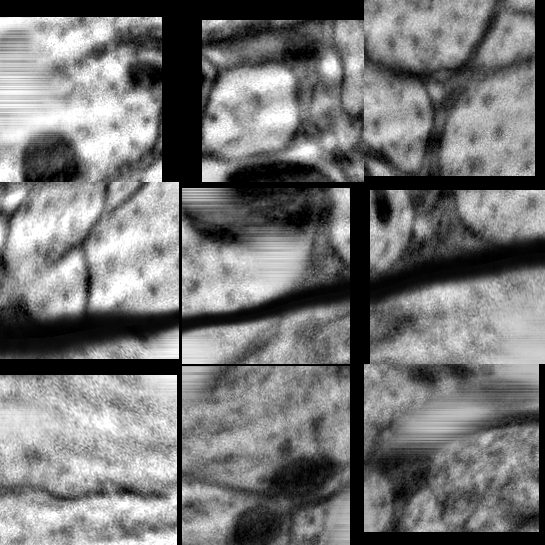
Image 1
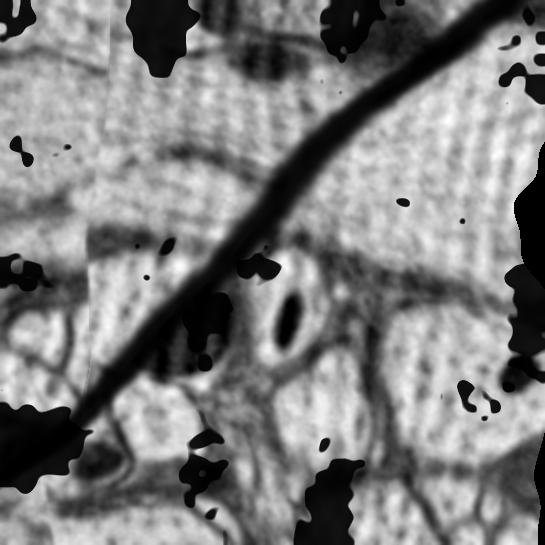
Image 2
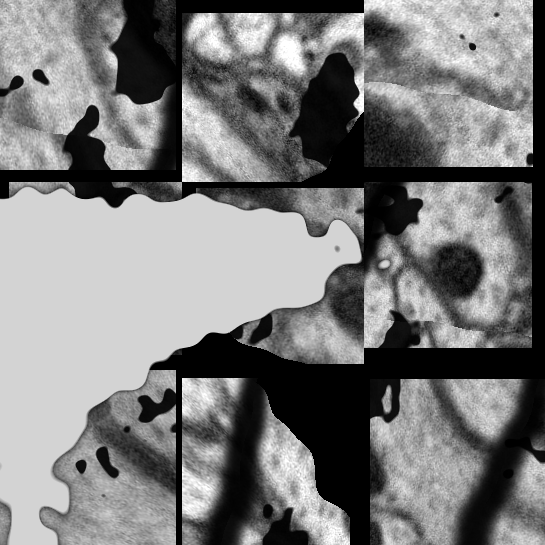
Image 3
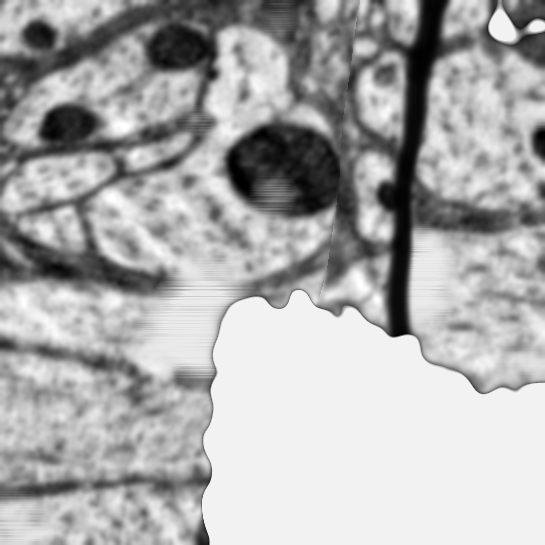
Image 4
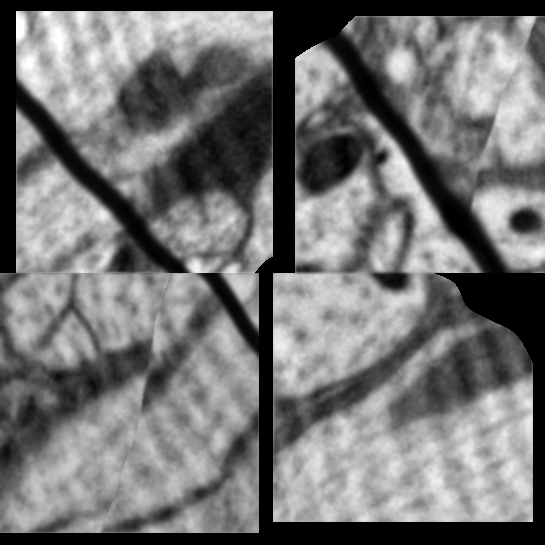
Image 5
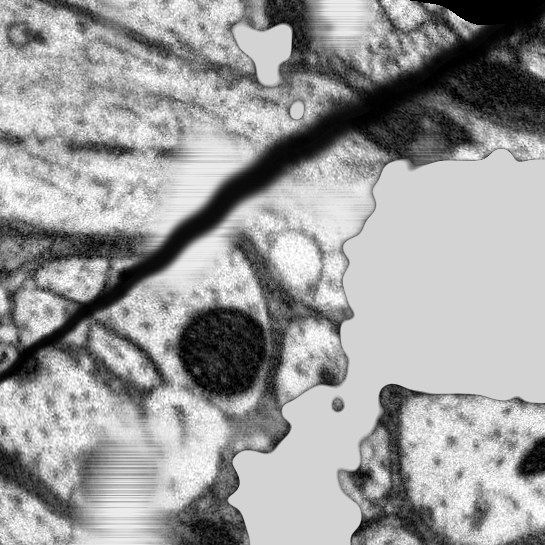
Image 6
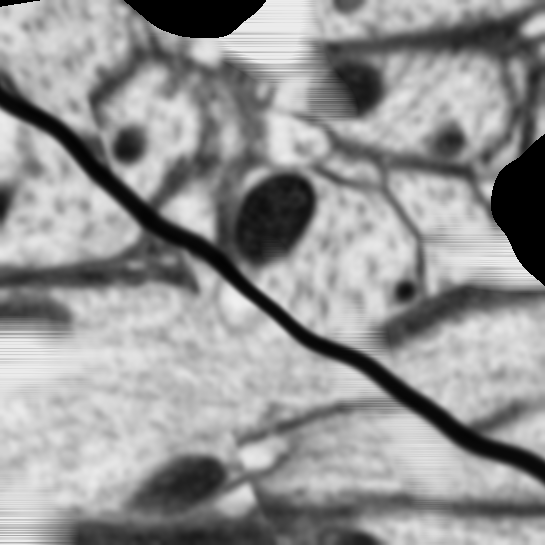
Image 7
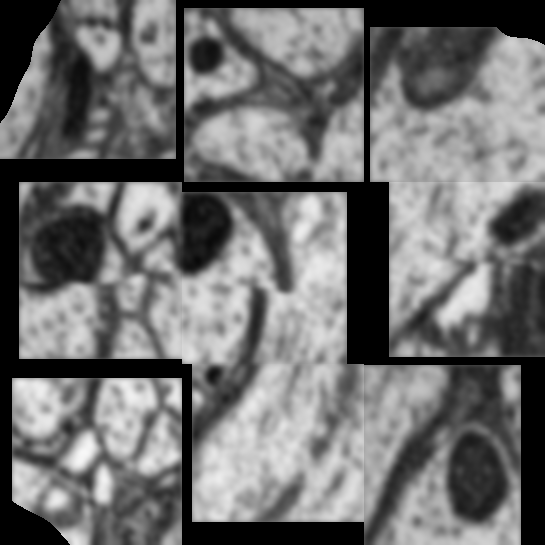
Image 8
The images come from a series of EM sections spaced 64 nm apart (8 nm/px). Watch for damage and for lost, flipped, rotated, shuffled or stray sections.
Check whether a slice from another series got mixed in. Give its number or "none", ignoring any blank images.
none

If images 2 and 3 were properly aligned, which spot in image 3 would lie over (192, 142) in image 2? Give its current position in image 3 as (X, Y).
(458, 438)

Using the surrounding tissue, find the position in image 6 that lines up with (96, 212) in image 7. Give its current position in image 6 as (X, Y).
(441, 434)

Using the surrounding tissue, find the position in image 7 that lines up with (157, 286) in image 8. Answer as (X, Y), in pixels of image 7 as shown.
(345, 185)

